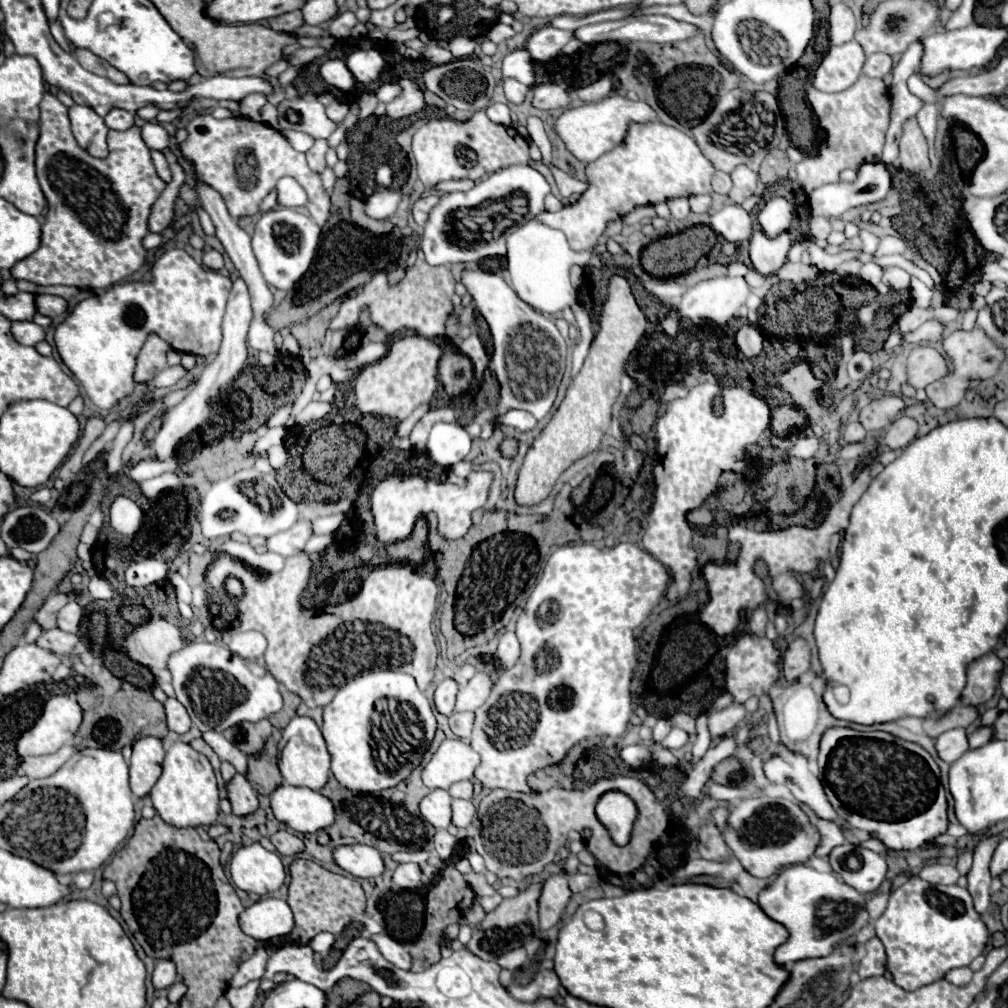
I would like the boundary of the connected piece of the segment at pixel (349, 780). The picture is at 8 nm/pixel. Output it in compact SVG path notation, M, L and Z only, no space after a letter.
M392 670L368 672L340 686L334 700L324 708L322 720L324 722L320 730L328 754L332 758L330 770L334 778L352 792L378 792L406 780L410 772L420 764L436 732L434 710L426 700L426 696L418 690L414 678L408 678L404 672L392 672Z

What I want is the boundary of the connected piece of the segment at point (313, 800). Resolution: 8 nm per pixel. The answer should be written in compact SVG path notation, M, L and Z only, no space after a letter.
M284 782L268 798L276 820L294 832L314 834L334 822L332 802L310 788L296 788Z

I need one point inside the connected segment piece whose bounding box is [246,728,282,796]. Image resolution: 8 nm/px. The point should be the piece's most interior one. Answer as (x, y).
(263, 774)

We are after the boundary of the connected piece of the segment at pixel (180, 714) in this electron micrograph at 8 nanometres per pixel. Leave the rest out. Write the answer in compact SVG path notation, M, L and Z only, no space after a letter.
M168 698L164 702L164 710L166 710L166 718L168 718L168 730L172 730L176 734L184 734L190 730L190 726L192 726L190 716L176 698Z

